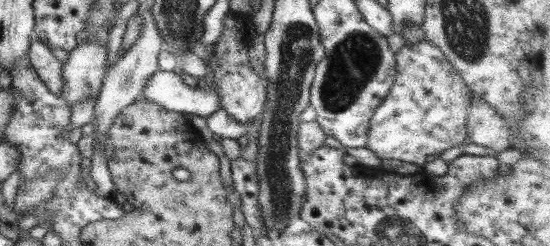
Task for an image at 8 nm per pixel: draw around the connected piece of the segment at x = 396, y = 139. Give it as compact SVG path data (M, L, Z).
M417 42L408 46L404 44L394 54L394 59L396 62L395 80L387 96L371 116L369 130L367 130L368 142L365 142L365 147L379 159L411 162L423 168L426 156L439 155L447 148L461 145L463 139L467 137L465 122L470 104L470 90L445 55L429 42Z

